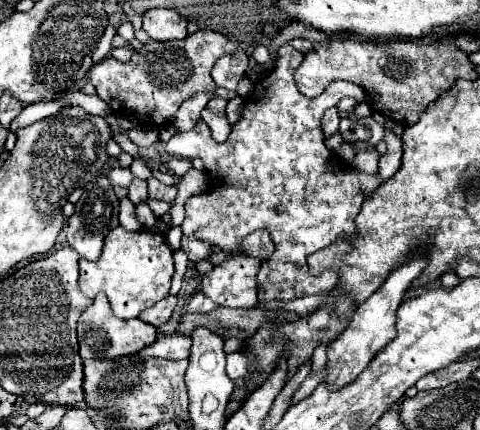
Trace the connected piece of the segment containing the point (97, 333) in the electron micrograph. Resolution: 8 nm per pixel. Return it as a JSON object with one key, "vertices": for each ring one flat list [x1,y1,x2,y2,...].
{"vertices":[[97,294,93,304,79,316,77,338,79,338,81,358,117,358,125,354,137,354,141,348,153,344,157,338,157,328,141,322,139,318,135,320,117,318,107,302,107,296]]}

